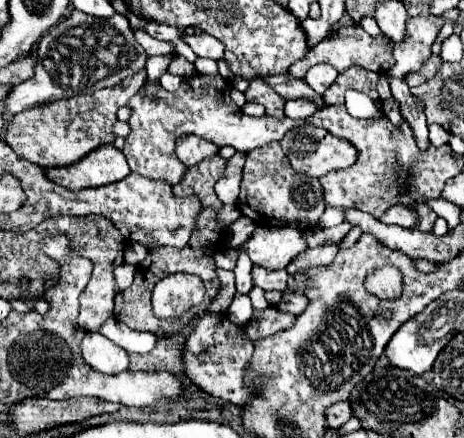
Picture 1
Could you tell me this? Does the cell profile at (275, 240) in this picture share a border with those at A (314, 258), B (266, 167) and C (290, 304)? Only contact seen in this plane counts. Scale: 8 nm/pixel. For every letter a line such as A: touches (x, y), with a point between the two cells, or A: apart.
A: touches (294, 256)
B: touches (280, 227)
C: apart

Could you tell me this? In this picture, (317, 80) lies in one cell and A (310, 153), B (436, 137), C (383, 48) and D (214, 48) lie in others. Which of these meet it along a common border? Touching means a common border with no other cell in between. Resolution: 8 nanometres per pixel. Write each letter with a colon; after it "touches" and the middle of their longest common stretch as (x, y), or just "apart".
A: apart
B: apart
C: touches (319, 63)
D: apart

